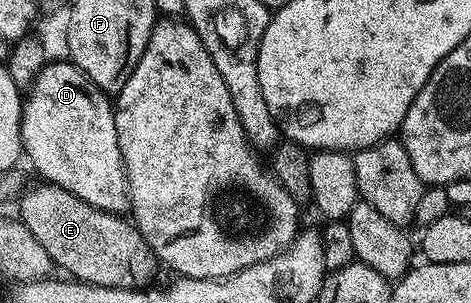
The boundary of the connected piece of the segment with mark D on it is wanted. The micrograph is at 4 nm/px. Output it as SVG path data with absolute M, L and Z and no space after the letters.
M71 60L63 61L49 61L27 87L20 112L23 153L45 183L74 192L94 208L123 215L130 206L128 177L118 148L113 103Z

